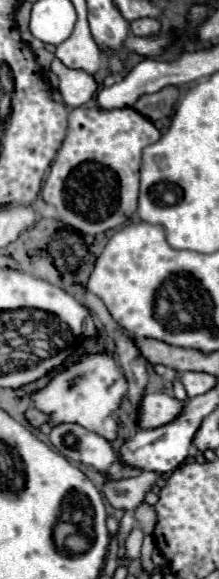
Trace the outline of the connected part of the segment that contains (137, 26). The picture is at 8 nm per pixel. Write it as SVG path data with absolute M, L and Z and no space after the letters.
M146 17L146 19L136 19L130 23L130 29L134 35L140 35L140 37L148 37L148 35L154 35L160 31L160 21L154 19L154 17Z

